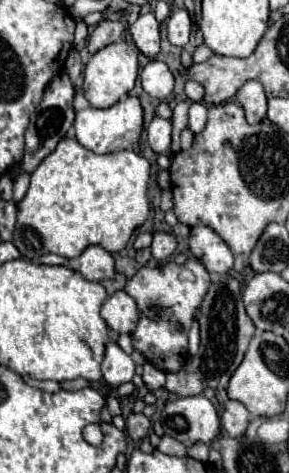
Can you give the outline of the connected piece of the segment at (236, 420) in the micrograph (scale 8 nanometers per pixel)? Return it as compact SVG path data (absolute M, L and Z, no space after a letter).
M228 400L220 410L220 424L226 436L232 436L232 438L242 436L246 432L248 420L250 420L250 414L246 406L236 400Z

